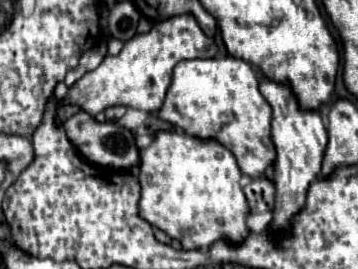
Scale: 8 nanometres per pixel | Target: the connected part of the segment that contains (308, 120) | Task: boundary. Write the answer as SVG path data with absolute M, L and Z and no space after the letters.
M262 78L260 92L272 108L272 142L276 148L276 160L274 160L276 206L274 206L274 220L270 224L270 232L272 236L276 236L278 230L286 230L290 218L304 208L308 186L320 174L324 150L328 144L328 134L322 116L316 110L302 110L296 94L290 90L288 84L278 84L270 78Z

